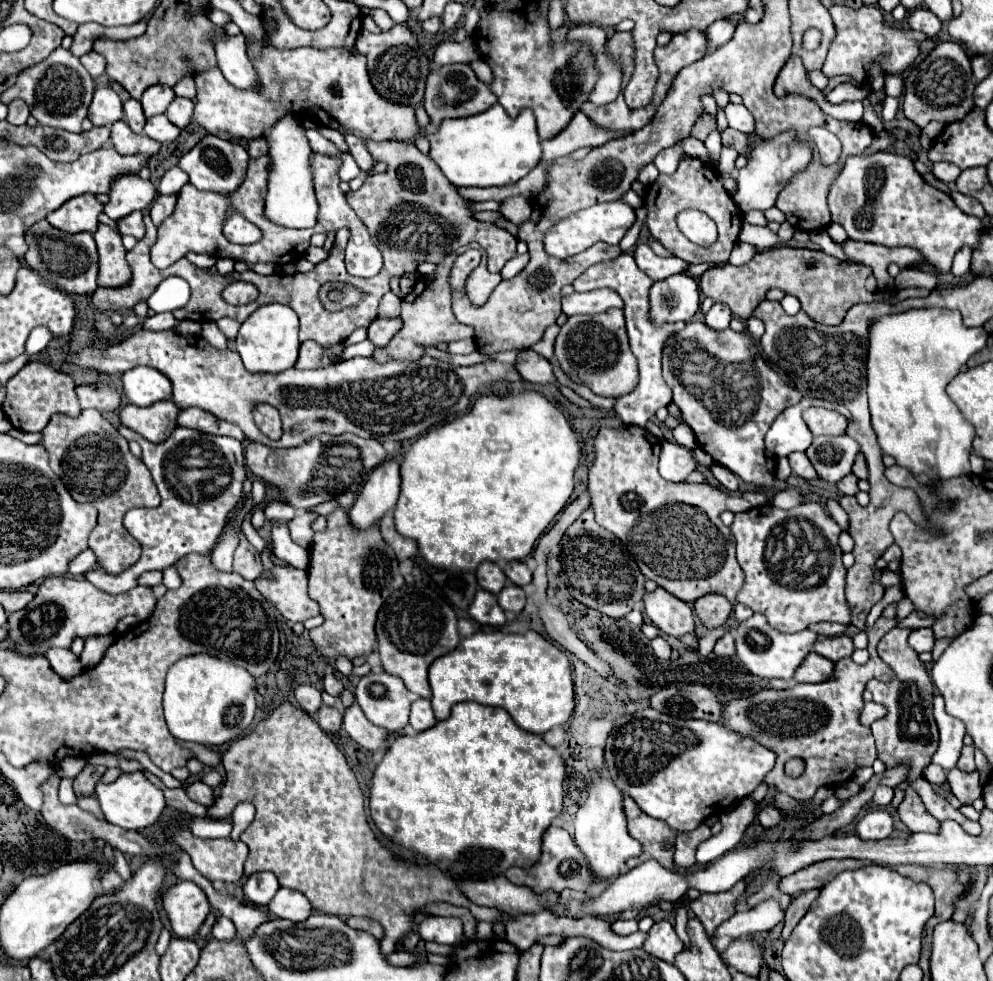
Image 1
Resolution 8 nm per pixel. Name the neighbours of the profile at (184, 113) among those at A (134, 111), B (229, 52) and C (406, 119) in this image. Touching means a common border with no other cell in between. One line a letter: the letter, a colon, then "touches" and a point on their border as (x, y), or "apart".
A: apart
B: apart
C: touches (193, 110)

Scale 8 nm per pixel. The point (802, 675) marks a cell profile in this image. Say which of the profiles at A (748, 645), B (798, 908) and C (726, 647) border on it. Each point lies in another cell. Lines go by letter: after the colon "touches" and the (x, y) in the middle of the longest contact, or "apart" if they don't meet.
A: touches (801, 663)
B: apart
C: apart

